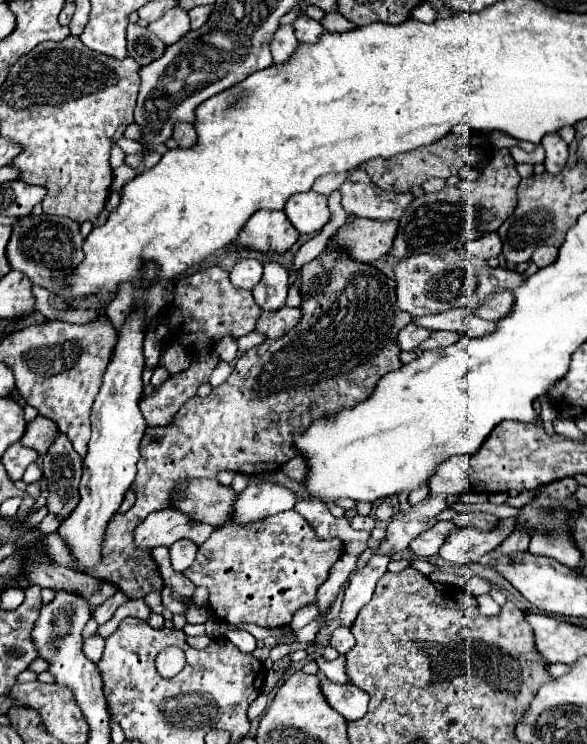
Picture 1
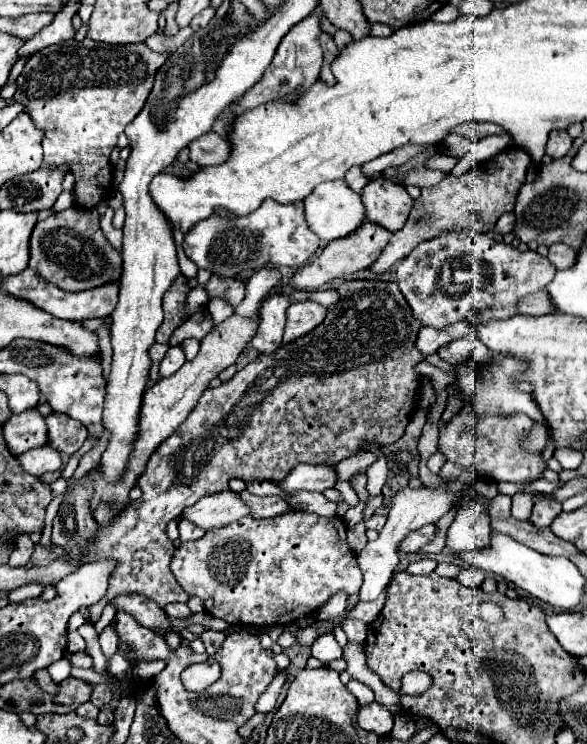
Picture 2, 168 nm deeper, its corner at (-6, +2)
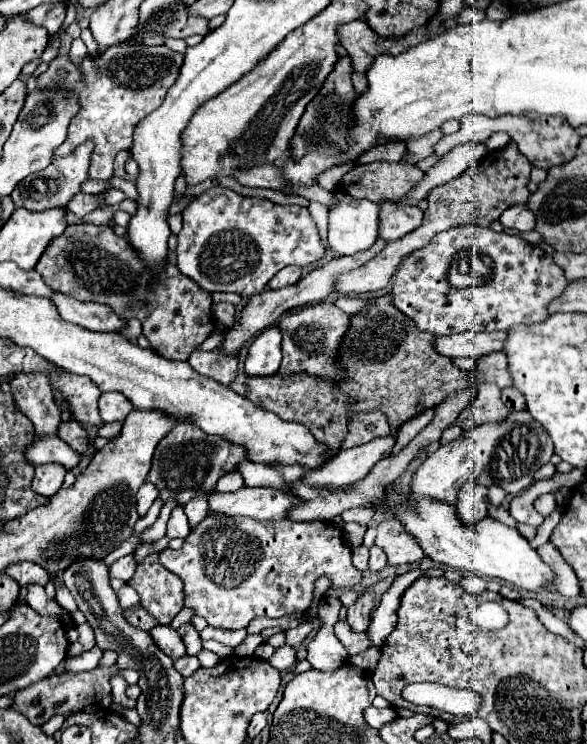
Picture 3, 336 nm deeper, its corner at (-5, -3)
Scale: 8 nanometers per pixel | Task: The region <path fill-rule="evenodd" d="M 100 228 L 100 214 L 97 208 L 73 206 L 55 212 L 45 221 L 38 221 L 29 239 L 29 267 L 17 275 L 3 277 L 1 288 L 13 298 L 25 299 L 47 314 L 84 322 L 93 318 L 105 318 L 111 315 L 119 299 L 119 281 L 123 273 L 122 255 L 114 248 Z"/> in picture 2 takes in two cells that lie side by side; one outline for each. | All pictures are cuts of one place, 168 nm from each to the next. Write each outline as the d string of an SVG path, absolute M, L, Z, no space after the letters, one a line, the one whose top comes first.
M73 206L55 212L45 221L38 221L29 239L29 266L40 274L40 278L54 283L60 289L70 292L87 291L107 283L119 283L123 273L122 255L114 248L100 228L100 214L97 208Z
M30 266L17 275L11 274L3 277L1 288L5 294L13 295L13 298L25 299L29 303L33 303L33 306L46 311L47 314L75 322L108 317L116 308L119 299L119 283L107 283L95 289L87 289L87 291L64 291L54 283L41 279L40 274L37 274L36 270L32 270Z

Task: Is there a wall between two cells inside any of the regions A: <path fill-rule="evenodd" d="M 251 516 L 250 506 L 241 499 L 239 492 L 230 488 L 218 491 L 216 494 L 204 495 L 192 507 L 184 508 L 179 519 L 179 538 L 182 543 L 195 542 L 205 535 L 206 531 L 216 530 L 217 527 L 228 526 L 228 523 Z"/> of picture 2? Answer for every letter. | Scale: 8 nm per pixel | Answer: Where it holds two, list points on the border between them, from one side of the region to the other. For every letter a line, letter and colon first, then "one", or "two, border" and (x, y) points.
A: two, border (181, 518), (187, 518), (194, 522), (204, 532)

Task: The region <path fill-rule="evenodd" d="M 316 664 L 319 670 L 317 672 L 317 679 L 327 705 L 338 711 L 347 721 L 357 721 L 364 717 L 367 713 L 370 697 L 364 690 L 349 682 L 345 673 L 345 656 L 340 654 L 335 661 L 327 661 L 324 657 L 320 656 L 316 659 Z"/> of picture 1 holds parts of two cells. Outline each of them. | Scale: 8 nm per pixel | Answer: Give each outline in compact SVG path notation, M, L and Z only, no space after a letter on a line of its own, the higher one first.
M342 654L335 661L327 661L320 656L316 659L316 664L319 672L324 673L328 679L342 684L349 682L345 673L345 656L342 656Z
M317 672L317 679L327 705L347 721L357 721L366 715L370 697L364 690L350 682L336 683L321 672Z

